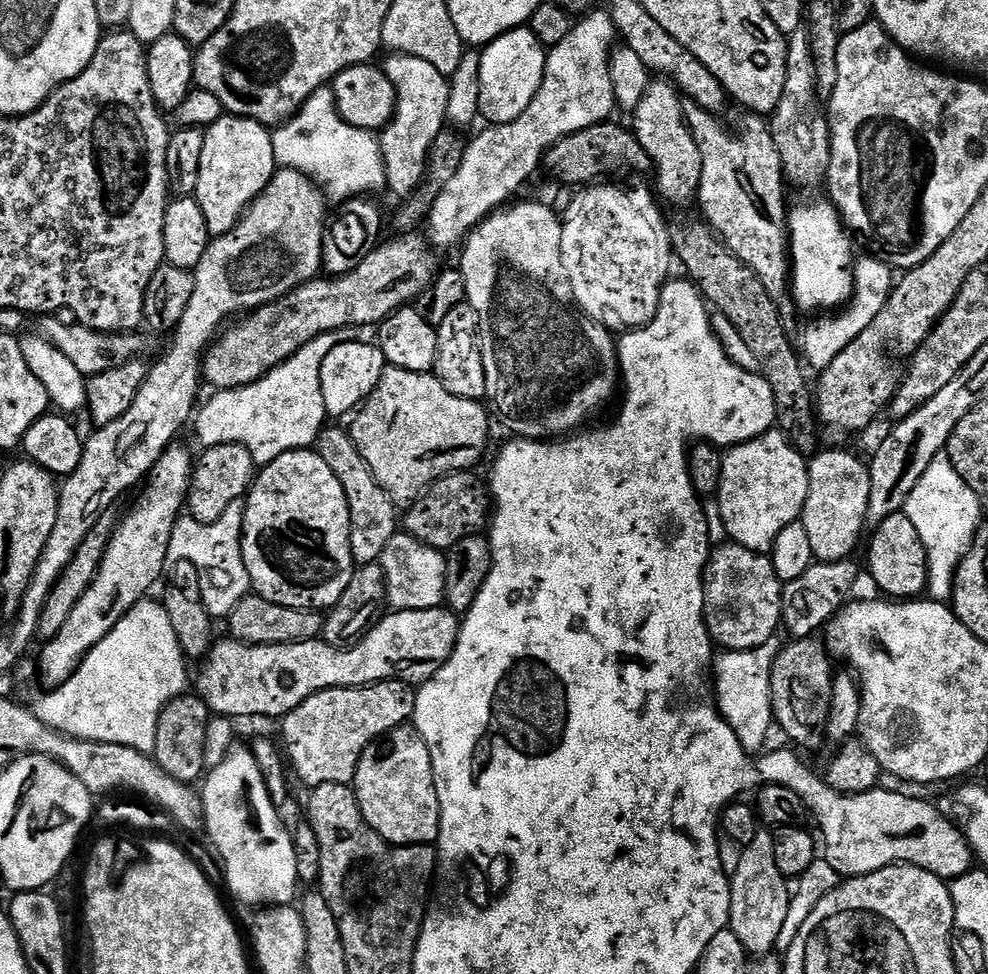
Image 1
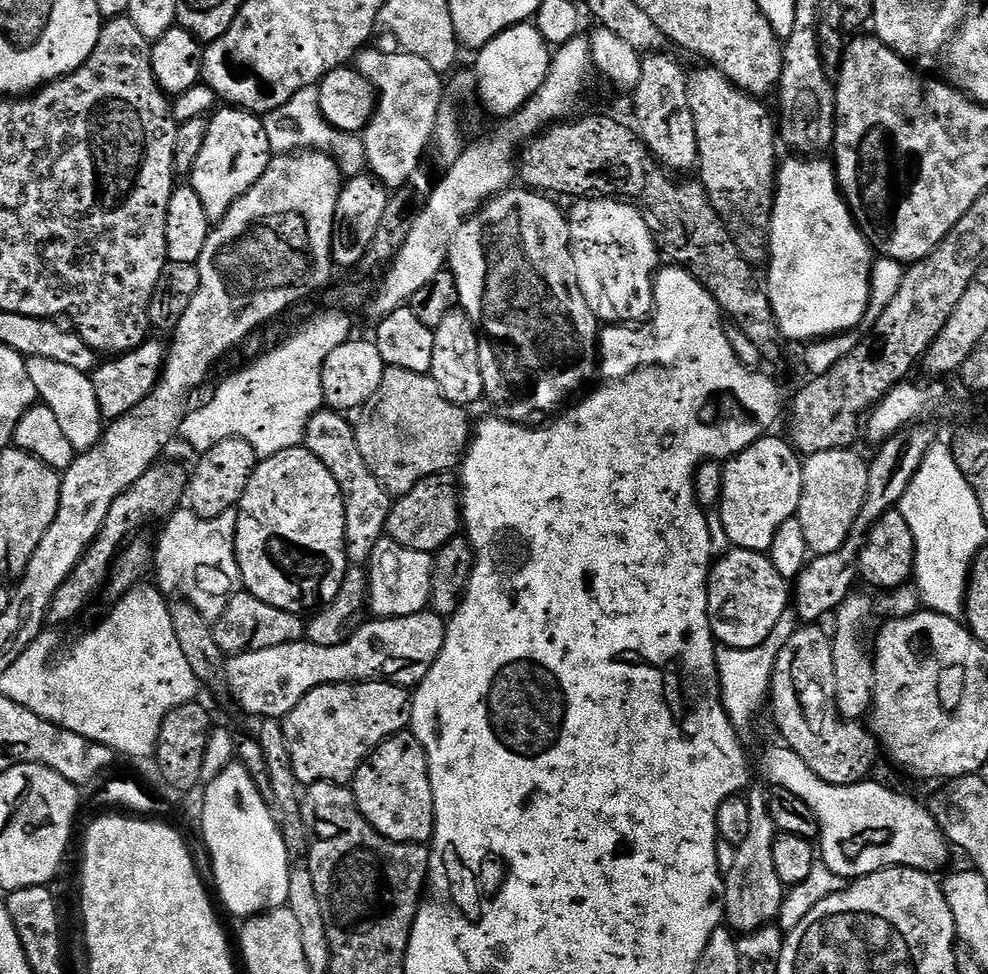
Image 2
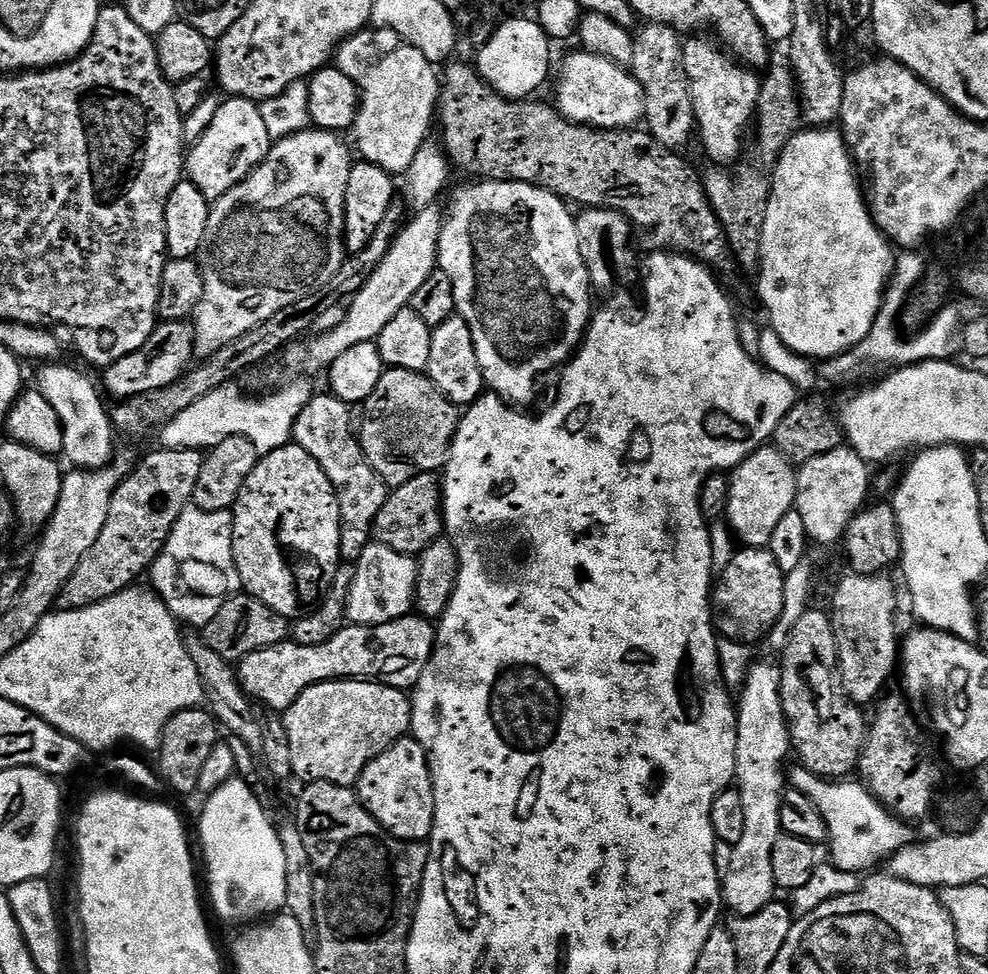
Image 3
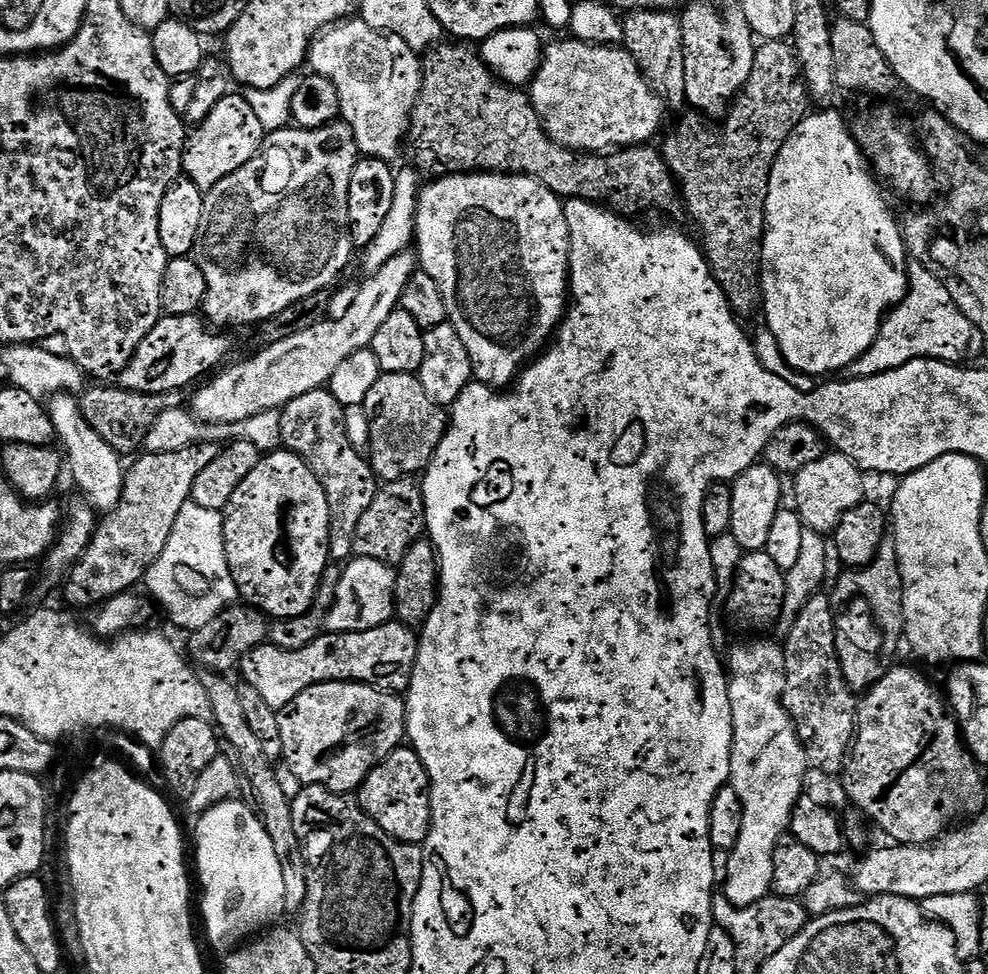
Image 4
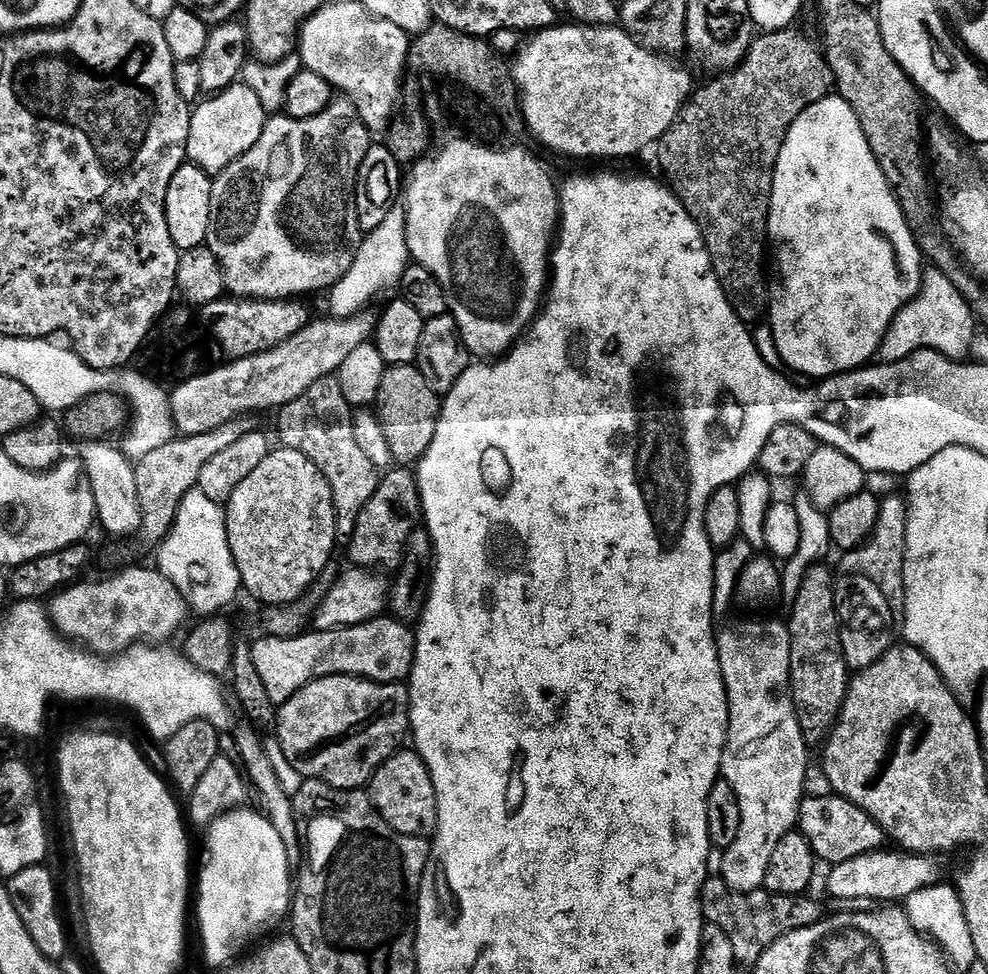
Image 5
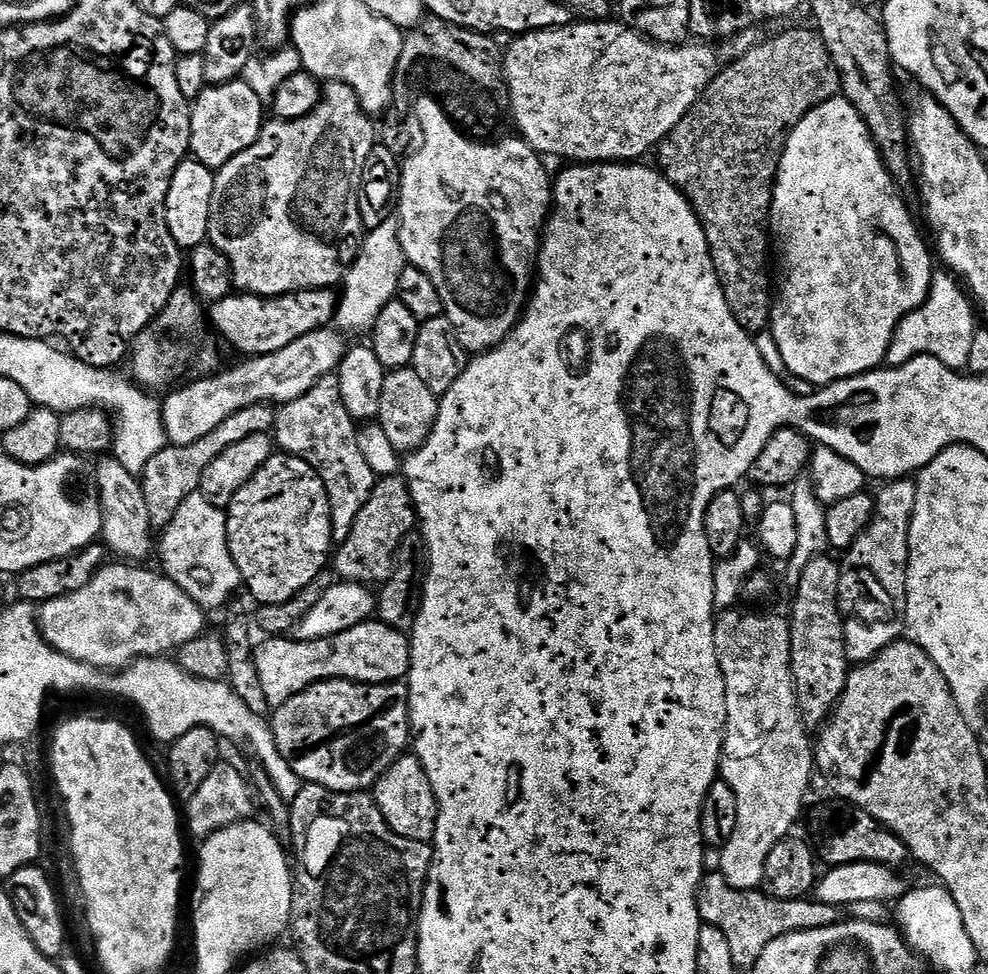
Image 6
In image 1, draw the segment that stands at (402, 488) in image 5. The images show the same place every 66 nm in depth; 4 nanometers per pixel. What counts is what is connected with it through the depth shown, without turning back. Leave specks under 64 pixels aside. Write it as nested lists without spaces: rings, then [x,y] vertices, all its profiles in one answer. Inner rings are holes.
[[[471,471],[451,472],[450,475],[436,480],[424,489],[411,504],[407,505],[402,516],[402,528],[405,533],[439,550],[453,548],[462,538],[475,536],[485,531],[490,520],[490,493]]]

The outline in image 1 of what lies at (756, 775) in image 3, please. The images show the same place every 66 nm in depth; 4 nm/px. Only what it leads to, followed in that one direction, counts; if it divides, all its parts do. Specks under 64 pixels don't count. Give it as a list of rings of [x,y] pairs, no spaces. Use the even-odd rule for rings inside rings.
[[[768,830],[757,831],[756,837],[749,844],[743,845],[740,861],[736,869],[731,869],[730,883],[730,931],[742,942],[744,951],[749,954],[768,954],[776,947],[776,940],[782,934],[782,924],[786,919],[790,899],[790,884],[778,870],[778,862],[774,862],[774,835]]]

